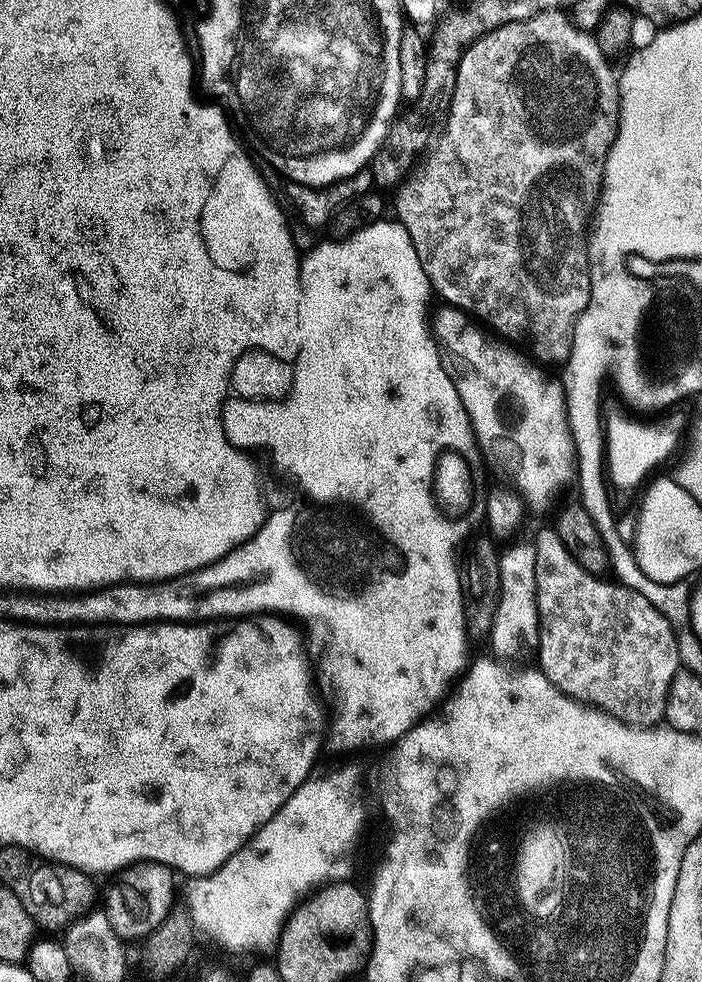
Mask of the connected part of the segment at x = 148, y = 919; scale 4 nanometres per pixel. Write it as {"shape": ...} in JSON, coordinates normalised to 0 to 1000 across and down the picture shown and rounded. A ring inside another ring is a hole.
{"shape":[[[201,878],[178,884],[164,893],[160,905],[154,908],[154,941],[164,952],[179,959],[209,955],[228,944],[231,935],[248,923],[245,911],[251,908],[251,896],[246,885],[235,880]],[[246,892],[246,893],[245,893]],[[199,953],[199,954],[198,954]]]}

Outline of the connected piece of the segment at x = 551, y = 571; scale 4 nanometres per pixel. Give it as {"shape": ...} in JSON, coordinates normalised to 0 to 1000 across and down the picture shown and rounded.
{"shape":[[[781,536],[764,546],[764,616],[769,626],[769,655],[766,657],[766,669],[769,668],[768,683],[775,685],[775,689],[789,698],[796,705],[805,705],[818,713],[826,714],[846,721],[853,721],[858,725],[868,725],[876,733],[885,733],[887,737],[899,737],[902,741],[927,741],[939,738],[946,733],[946,724],[952,714],[952,704],[957,691],[964,684],[970,683],[972,677],[966,666],[966,654],[963,653],[964,641],[959,640],[957,634],[939,623],[930,615],[922,613],[906,613],[912,615],[889,615],[892,600],[887,594],[873,593],[866,589],[856,589],[848,582],[838,582],[823,571],[806,560],[801,548],[795,548],[791,537]]]}

